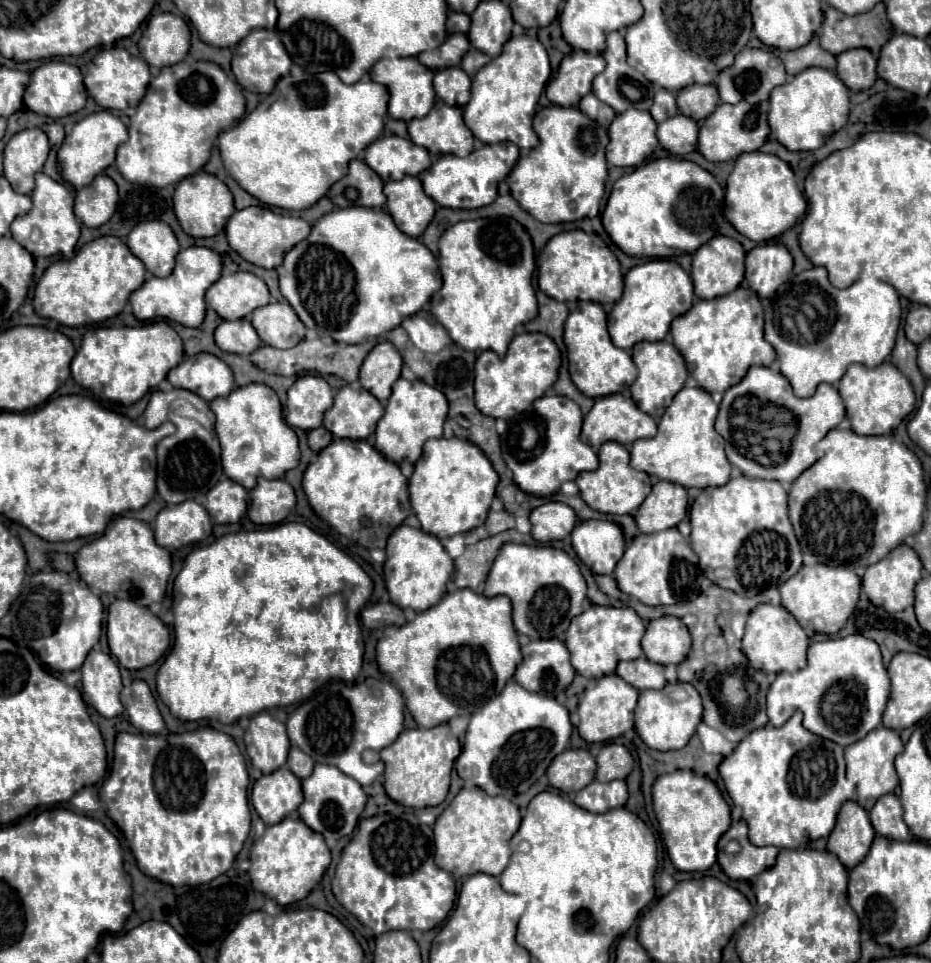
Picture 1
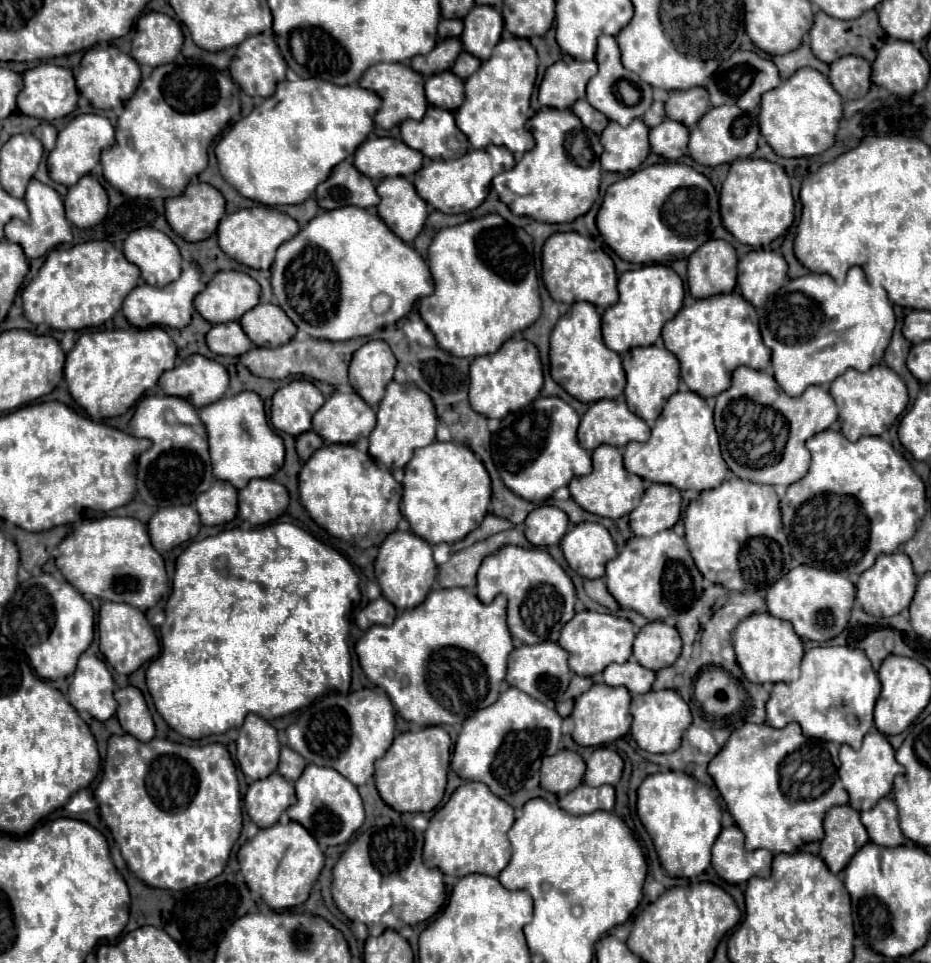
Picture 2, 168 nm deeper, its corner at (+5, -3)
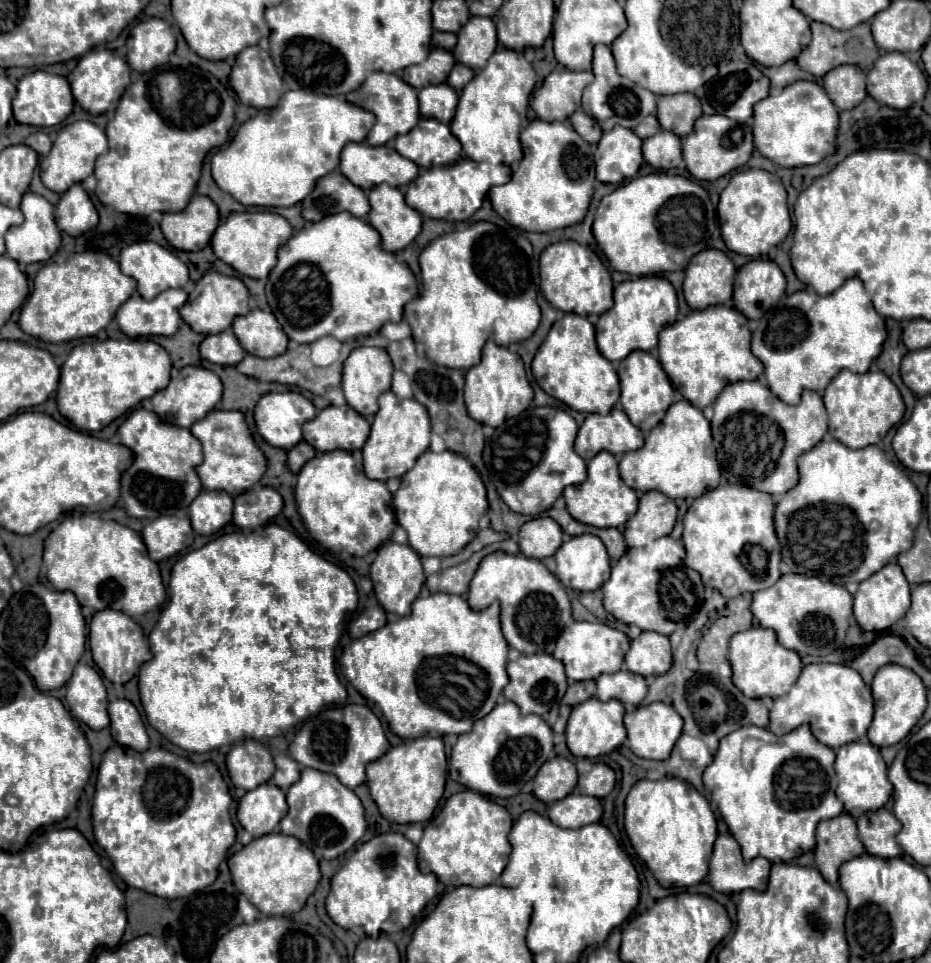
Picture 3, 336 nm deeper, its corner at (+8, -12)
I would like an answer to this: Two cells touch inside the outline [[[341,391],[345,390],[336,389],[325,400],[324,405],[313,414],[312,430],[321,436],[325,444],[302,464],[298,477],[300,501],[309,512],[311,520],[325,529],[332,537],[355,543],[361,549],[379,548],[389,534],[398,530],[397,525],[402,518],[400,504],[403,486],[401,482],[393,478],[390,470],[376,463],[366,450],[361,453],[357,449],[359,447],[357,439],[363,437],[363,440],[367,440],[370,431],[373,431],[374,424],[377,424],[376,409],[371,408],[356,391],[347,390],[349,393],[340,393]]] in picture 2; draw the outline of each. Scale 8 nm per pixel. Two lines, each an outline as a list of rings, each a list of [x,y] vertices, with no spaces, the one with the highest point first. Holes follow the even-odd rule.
[[[336,389],[313,414],[312,430],[326,444],[357,444],[359,437],[367,440],[377,424],[376,409],[371,408],[356,391],[341,391],[345,390]]]
[[[325,443],[317,449],[311,458],[302,464],[301,473],[299,473],[300,501],[309,512],[311,520],[325,529],[332,537],[355,543],[361,549],[379,548],[389,534],[398,530],[397,525],[402,518],[400,504],[403,486],[401,482],[393,478],[390,470],[376,463],[366,450],[361,453],[358,447],[359,445],[352,443]]]

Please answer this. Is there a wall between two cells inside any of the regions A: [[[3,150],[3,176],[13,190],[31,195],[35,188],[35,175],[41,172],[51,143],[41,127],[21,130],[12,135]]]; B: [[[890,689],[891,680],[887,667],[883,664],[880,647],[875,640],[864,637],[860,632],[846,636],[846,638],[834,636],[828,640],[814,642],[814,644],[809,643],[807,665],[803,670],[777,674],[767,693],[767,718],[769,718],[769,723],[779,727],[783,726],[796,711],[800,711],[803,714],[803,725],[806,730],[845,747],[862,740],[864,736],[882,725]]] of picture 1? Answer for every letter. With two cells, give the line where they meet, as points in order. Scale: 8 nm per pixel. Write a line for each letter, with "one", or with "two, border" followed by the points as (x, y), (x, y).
A: one
B: one

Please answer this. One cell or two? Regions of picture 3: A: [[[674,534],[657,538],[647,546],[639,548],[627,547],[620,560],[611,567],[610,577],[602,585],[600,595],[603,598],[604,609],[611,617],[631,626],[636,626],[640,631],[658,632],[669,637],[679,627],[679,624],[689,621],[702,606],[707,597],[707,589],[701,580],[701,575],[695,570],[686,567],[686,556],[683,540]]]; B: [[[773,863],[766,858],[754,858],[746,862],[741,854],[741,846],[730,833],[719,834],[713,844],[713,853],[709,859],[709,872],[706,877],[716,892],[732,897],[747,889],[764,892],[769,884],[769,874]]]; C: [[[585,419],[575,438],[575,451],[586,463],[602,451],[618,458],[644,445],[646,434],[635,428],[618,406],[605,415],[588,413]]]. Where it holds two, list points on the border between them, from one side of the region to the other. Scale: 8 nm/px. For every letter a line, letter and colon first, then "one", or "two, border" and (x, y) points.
A: one
B: one
C: one

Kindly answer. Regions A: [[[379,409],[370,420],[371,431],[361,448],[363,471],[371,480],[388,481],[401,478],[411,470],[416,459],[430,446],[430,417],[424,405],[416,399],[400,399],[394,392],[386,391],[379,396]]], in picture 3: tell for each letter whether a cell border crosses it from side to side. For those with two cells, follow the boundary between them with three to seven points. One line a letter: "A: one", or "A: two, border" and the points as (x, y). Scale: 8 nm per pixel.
A: one

